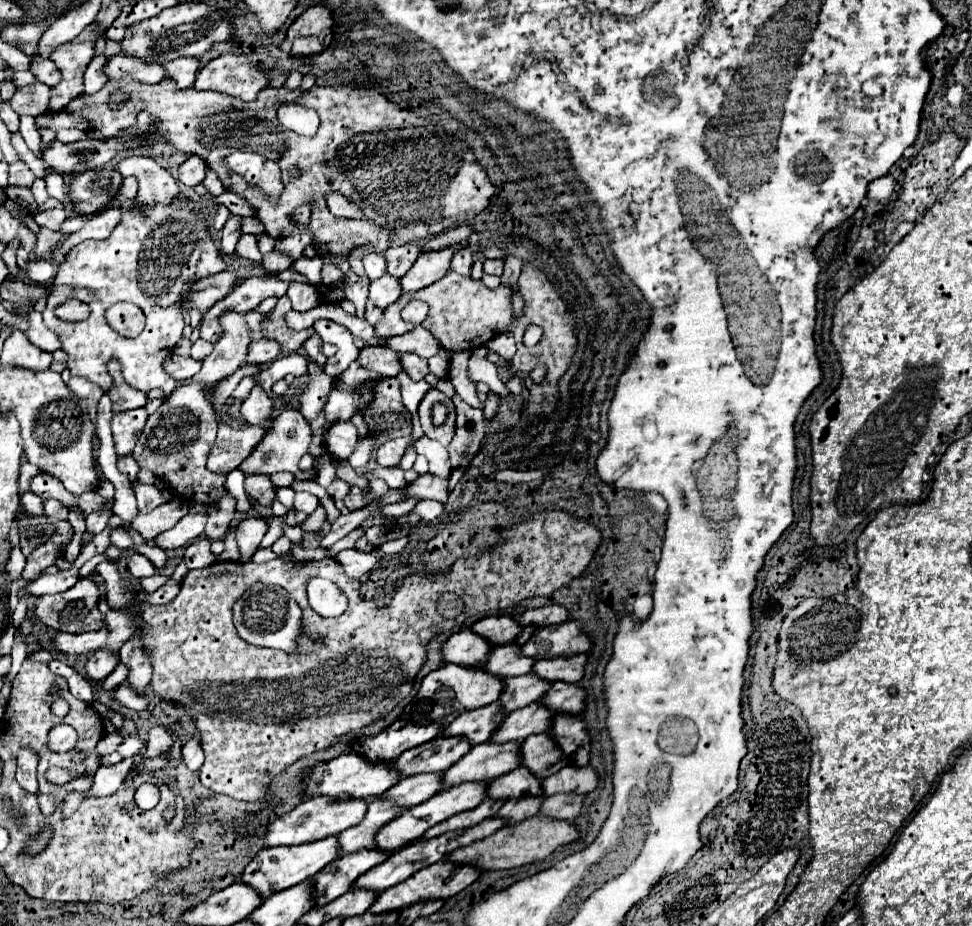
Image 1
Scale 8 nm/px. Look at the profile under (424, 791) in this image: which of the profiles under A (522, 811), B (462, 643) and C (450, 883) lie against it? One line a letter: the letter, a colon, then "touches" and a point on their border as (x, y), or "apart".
A: apart
B: apart
C: apart

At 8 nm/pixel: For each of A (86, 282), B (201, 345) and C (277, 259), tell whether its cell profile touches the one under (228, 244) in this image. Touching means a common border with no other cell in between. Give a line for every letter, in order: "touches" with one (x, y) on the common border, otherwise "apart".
A: touches (218, 247)
B: apart
C: apart

